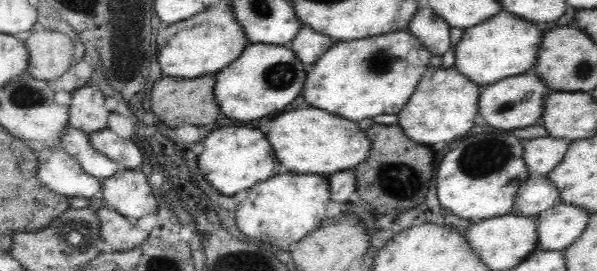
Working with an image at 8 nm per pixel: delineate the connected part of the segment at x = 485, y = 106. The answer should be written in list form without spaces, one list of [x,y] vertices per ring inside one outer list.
[[[535,70],[525,73],[526,75],[508,77],[504,81],[484,87],[478,101],[478,113],[480,113],[478,118],[481,123],[486,121],[490,127],[508,129],[508,131],[536,125],[536,121],[540,119],[540,113],[544,113],[544,97],[548,95],[548,87],[540,81]]]

